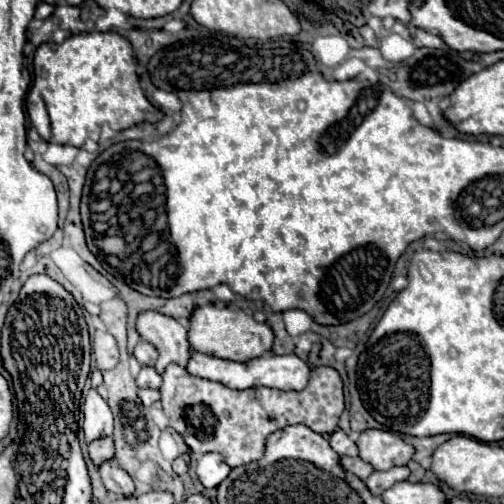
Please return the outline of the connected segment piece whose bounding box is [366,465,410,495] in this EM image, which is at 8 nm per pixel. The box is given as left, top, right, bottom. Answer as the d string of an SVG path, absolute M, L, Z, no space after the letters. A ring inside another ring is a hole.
M406 465L402 467L392 467L388 471L374 471L368 479L366 479L366 485L368 489L374 493L374 495L382 495L388 487L400 483L400 481L406 481L410 475L410 469Z

